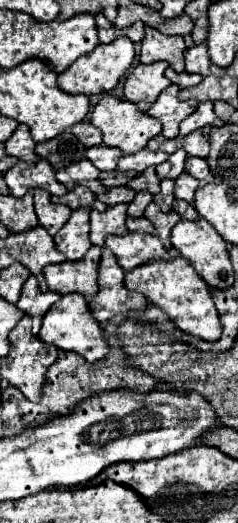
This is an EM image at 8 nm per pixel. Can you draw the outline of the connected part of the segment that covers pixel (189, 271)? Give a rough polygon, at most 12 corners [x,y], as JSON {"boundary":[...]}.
{"boundary":[[184,258],[124,278],[180,330],[218,340],[210,288]]}

